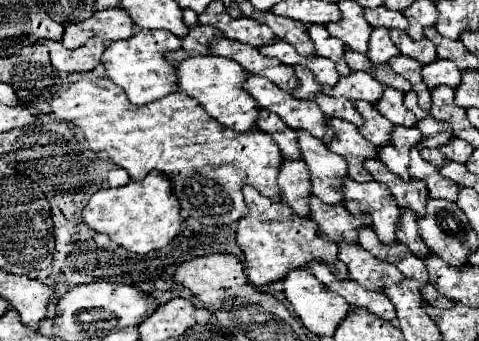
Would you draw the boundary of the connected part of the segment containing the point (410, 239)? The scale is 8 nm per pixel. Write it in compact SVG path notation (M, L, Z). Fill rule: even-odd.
M402 211L400 215L400 223L398 223L398 241L404 243L416 257L424 259L424 255L428 255L428 247L426 243L420 239L418 233L418 225L416 225L416 215L412 211Z

